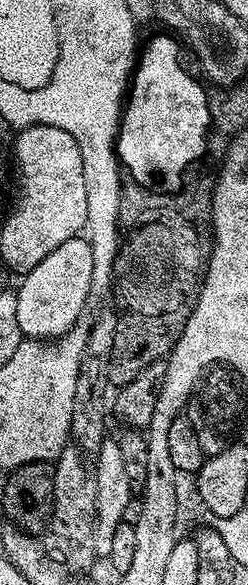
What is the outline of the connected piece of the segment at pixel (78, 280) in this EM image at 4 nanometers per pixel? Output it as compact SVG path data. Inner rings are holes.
M89 237L64 240L60 248L48 252L16 286L16 320L23 335L30 340L57 340L77 326L82 309L92 295L92 256L94 244Z

